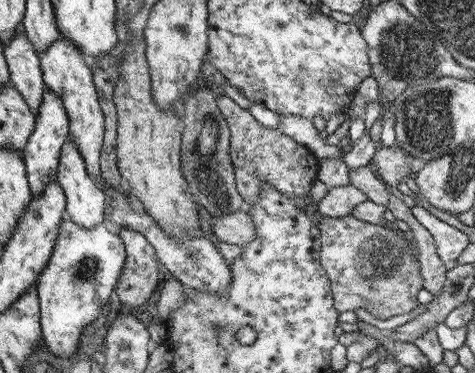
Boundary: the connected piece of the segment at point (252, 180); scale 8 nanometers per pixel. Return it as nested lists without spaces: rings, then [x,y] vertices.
[[[215,97],[215,103],[227,123],[227,129],[231,133],[229,139],[229,153],[231,163],[235,169],[235,187],[245,203],[255,203],[261,199],[261,183],[269,183],[271,187],[279,189],[291,203],[297,203],[299,197],[309,199],[309,189],[313,181],[317,179],[319,161],[317,157],[301,143],[295,143],[295,139],[289,139],[287,135],[281,135],[277,129],[265,129],[261,127],[247,109],[241,109],[231,99]]]

